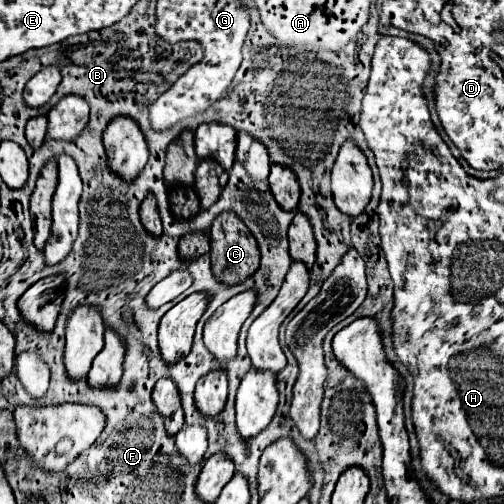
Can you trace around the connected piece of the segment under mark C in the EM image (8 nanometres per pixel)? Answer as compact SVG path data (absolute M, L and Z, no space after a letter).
M220 212L214 218L210 226L210 256L212 256L214 276L226 284L244 282L260 266L260 250L258 250L256 238L234 212Z

